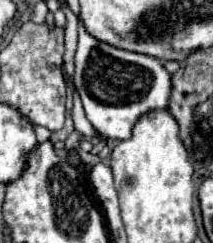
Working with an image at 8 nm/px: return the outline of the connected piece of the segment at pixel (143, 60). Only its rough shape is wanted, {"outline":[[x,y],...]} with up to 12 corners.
{"outline":[[79,22],[73,82],[87,120],[127,140],[169,104],[161,60],[97,42]]}

